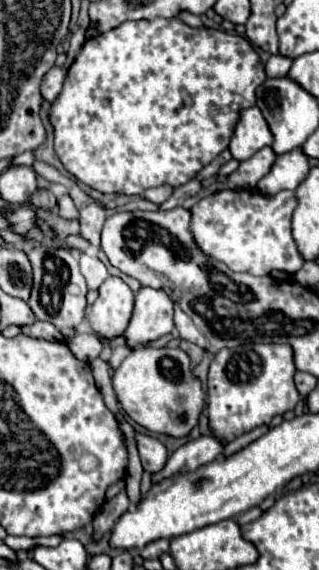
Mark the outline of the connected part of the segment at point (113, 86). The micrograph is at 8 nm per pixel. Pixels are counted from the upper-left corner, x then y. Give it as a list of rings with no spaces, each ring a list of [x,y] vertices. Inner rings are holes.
[[[154,19],[154,21],[126,21],[120,27],[112,29],[110,33],[98,35],[96,39],[86,39],[80,55],[68,69],[62,93],[58,101],[50,107],[50,121],[54,125],[54,149],[60,157],[62,165],[82,183],[90,185],[96,191],[102,193],[122,193],[122,195],[142,195],[150,187],[158,185],[172,185],[178,187],[186,181],[190,181],[204,165],[208,165],[216,155],[220,155],[232,137],[232,129],[238,121],[238,113],[246,107],[252,107],[256,101],[256,87],[262,85],[266,79],[264,65],[254,51],[254,47],[240,35],[230,35],[222,29],[192,29],[180,19]],[[210,107],[216,107],[218,111],[212,115]]]

